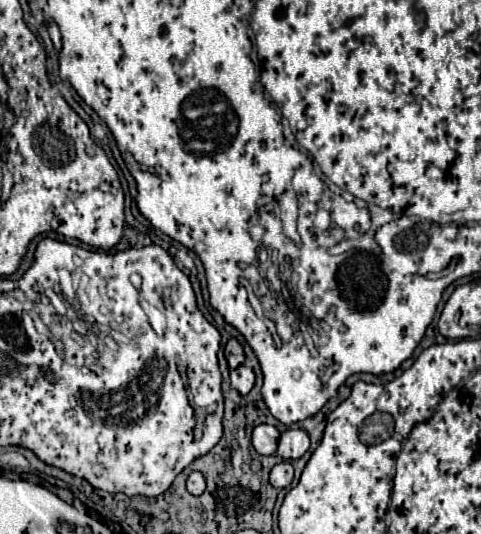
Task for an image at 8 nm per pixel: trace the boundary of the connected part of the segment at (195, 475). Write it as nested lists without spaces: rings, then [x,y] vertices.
[[[192,471],[192,473],[188,475],[188,479],[186,479],[186,487],[188,487],[188,491],[190,491],[192,495],[202,495],[204,489],[206,489],[206,481],[204,481],[202,473]]]

